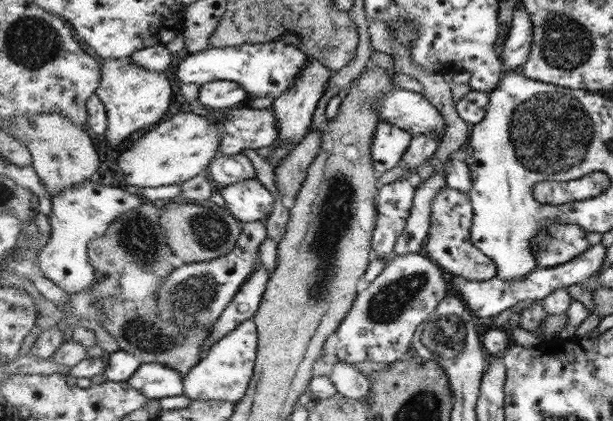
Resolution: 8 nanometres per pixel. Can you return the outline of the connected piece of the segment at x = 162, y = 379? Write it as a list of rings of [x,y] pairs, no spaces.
[[[161,362],[144,363],[130,383],[151,399],[185,395],[185,376]]]

